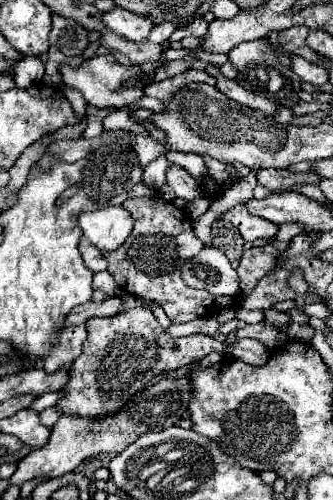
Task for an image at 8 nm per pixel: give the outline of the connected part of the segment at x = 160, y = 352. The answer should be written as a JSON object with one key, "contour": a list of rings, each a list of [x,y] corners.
{"contour":[[[143,307],[118,313],[113,317],[93,317],[87,321],[87,331],[89,337],[83,345],[83,353],[73,363],[71,379],[63,387],[67,395],[57,403],[57,409],[65,415],[113,415],[131,399],[131,395],[141,391],[155,375],[185,367],[213,351],[231,351],[235,359],[241,359],[255,367],[265,365],[269,361],[267,347],[255,339],[235,339],[235,343],[227,345],[207,335],[189,335],[179,339],[169,337],[155,319],[155,315]]]}

